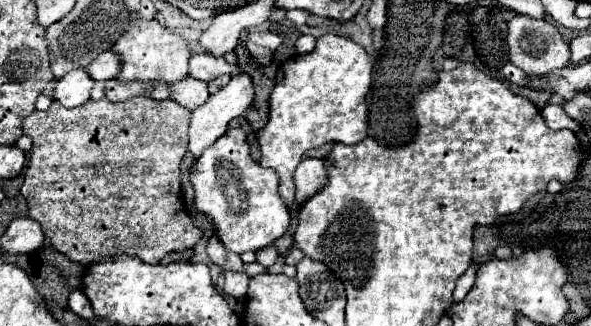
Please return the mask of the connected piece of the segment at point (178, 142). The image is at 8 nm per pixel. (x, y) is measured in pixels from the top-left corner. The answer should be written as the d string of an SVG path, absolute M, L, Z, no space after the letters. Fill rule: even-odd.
M135 97L135 99L127 99L121 103L111 103L109 99L99 99L93 101L89 99L87 103L73 107L73 109L65 109L61 103L51 103L51 107L47 111L33 111L25 121L23 121L23 133L27 137L33 139L33 147L31 147L31 161L29 167L25 171L25 181L21 187L21 195L27 199L29 203L29 217L35 219L37 223L41 223L41 229L45 233L45 237L51 241L51 245L67 255L71 261L77 261L85 267L89 267L91 263L103 259L103 257L119 257L119 255L135 255L139 259L143 259L145 263L159 263L167 253L171 251L185 251L195 247L201 241L201 229L193 225L191 217L185 213L183 201L181 201L181 175L179 175L179 163L183 159L183 155L187 153L187 129L189 129L189 119L191 113L185 111L181 105L175 105L173 101L153 101L149 97Z

